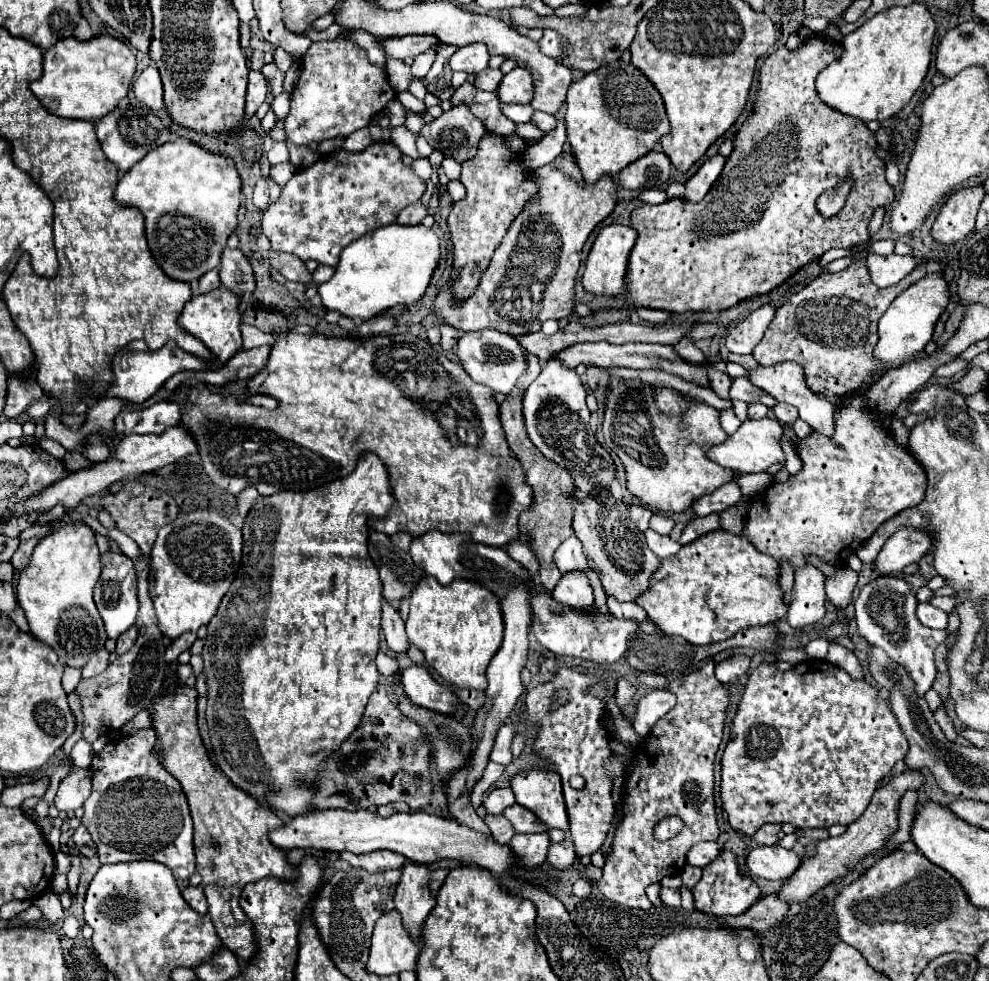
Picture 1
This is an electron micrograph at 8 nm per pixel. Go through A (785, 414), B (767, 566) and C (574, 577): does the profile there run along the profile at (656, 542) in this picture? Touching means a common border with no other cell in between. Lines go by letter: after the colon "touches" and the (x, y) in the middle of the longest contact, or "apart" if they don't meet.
A: apart
B: touches (672, 555)
C: apart

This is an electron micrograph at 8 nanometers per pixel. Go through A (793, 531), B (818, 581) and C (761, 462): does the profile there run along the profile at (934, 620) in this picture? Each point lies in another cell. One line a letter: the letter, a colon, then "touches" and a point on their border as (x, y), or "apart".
A: apart
B: apart
C: apart

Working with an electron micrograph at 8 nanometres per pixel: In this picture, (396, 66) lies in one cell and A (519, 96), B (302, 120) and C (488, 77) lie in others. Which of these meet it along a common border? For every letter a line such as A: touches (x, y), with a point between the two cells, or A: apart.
A: apart
B: touches (389, 82)
C: apart

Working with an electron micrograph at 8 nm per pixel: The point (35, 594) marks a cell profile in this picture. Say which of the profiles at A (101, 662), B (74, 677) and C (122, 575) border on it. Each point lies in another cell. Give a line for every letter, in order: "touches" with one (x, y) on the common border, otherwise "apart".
A: touches (90, 655)
B: touches (73, 667)
C: touches (93, 598)

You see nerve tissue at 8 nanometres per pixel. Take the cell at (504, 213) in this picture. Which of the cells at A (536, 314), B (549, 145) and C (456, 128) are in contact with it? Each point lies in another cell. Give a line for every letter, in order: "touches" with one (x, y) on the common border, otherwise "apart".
A: touches (498, 245)
B: touches (523, 165)
C: touches (476, 149)

